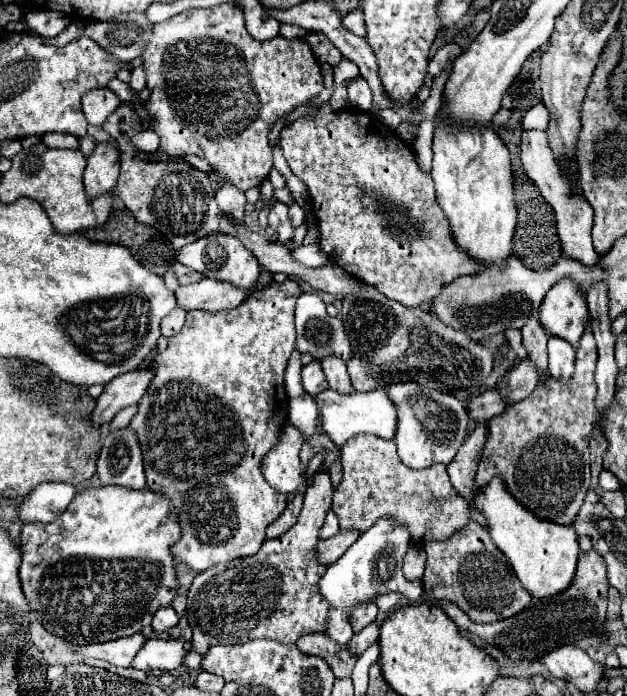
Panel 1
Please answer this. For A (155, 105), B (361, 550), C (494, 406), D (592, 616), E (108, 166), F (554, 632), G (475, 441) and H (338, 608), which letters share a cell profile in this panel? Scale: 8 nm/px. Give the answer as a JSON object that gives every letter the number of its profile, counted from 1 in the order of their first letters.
{"A":1,"B":2,"C":3,"D":4,"E":5,"F":4,"G":6,"H":2}

